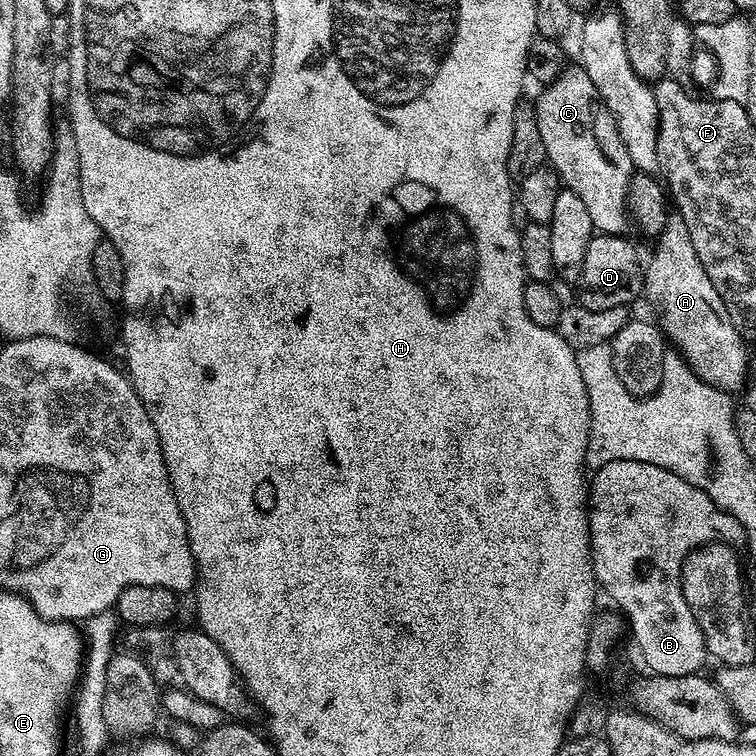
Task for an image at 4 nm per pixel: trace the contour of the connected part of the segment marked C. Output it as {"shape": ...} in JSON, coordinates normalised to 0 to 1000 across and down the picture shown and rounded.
{"shape":[[[766,87],[747,89],[746,97],[716,122],[720,123],[706,132],[706,142],[724,216],[741,233],[742,245],[750,253],[765,257],[765,263],[774,270],[780,294],[790,308],[825,312],[829,302],[833,302],[831,247],[839,226],[836,210],[833,204],[828,204],[825,194],[817,193],[817,167],[807,161],[804,149],[799,147],[791,119],[786,119],[786,108],[780,108],[780,98],[775,98],[775,93]]]}

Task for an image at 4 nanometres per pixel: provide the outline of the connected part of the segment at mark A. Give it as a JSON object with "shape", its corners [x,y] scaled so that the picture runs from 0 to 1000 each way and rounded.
{"shape":[[[898,283],[885,284],[866,323],[868,329],[858,344],[856,340],[852,354],[851,390],[857,392],[868,411],[866,422],[873,438],[888,454],[889,450],[894,454],[890,455],[893,464],[935,508],[974,521],[989,503],[991,456],[971,426],[966,426],[966,415],[960,415],[960,405],[950,384],[944,384],[944,373],[939,373],[934,357],[929,357],[929,347],[923,347],[923,336],[918,336],[918,320],[913,320],[907,294],[902,294]]]}

